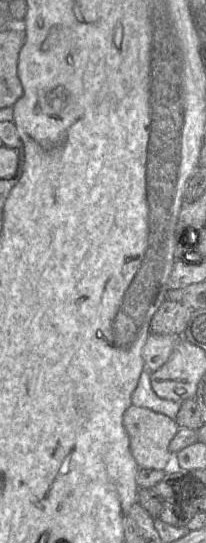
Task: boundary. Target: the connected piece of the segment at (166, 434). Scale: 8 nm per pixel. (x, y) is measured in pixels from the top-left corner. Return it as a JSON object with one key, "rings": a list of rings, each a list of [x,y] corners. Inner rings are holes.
{"rings":[[[133,404],[123,414],[123,426],[139,468],[167,470],[173,464],[169,443],[179,427],[175,420]]]}

